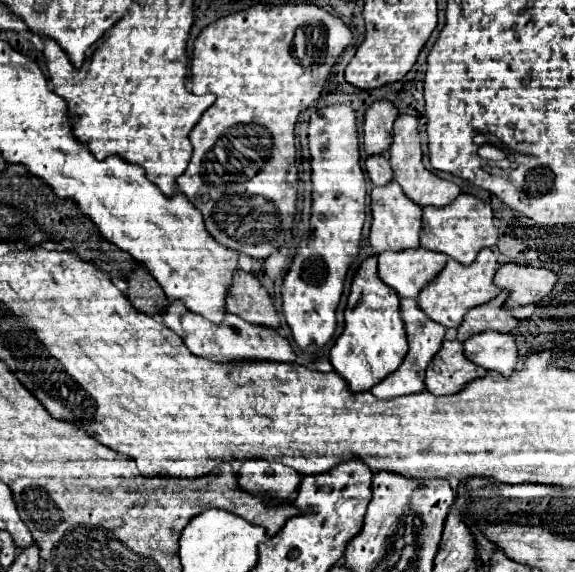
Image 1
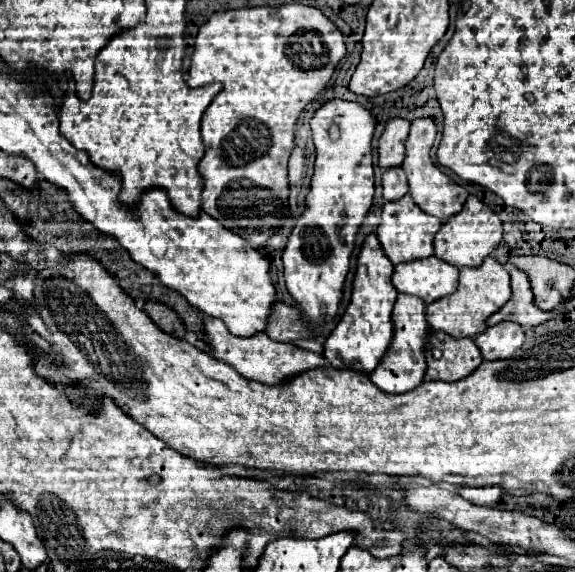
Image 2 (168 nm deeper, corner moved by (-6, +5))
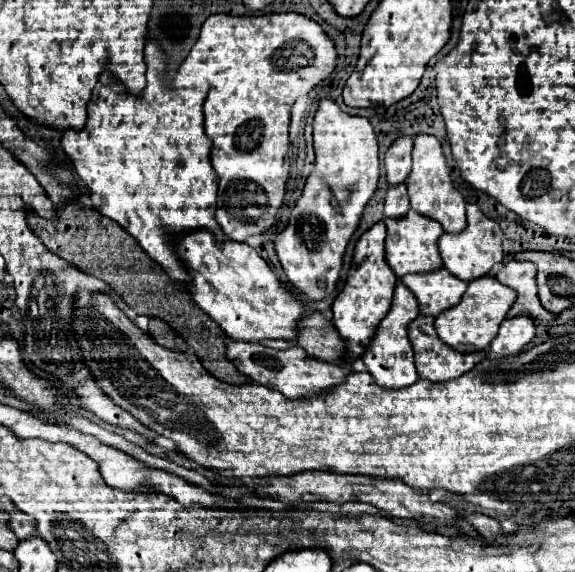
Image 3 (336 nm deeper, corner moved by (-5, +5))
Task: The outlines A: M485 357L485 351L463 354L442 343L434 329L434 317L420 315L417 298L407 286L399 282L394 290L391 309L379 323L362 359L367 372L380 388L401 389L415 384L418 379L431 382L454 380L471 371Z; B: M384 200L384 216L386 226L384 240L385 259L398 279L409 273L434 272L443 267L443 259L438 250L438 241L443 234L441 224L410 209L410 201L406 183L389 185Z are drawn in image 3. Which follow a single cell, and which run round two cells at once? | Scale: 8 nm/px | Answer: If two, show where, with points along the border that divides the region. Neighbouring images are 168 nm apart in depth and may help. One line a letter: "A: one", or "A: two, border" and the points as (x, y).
A: two, border (420, 315), (407, 328), (408, 339), (413, 350), (414, 365), (419, 378)
B: two, border (410, 209), (399, 218), (385, 217)

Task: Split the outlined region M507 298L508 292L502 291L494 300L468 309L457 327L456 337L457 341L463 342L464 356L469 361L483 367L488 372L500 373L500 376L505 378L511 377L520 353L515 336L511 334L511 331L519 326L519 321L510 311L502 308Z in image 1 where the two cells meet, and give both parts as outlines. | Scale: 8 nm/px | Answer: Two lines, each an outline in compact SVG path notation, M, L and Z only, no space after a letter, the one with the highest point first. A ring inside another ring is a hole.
M502 291L494 300L468 309L457 327L456 340L463 342L483 331L511 333L519 326L519 321L510 311L502 308L507 298L508 292Z
M483 331L469 337L463 341L463 350L472 363L505 378L511 377L520 353L513 334L496 331Z

